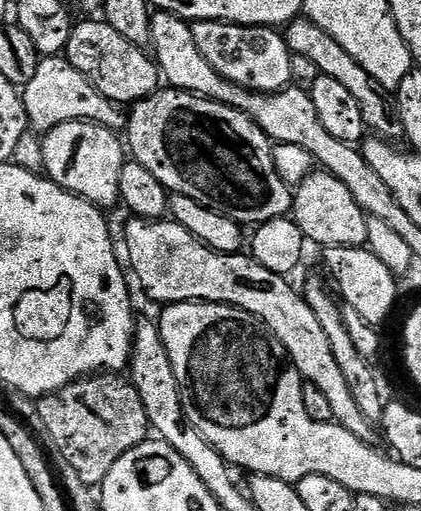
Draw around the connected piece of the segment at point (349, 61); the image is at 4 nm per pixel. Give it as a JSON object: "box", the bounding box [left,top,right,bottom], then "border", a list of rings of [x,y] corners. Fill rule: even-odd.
{"box":[284,17,404,141],"border":[[[299,17],[287,23],[284,36],[293,54],[309,57],[315,63],[319,75],[333,77],[334,80],[340,81],[340,85],[350,90],[352,97],[356,97],[360,105],[360,113],[364,113],[367,132],[373,133],[377,138],[391,141],[403,138],[404,125],[398,116],[395,96],[388,89],[384,89],[384,85],[380,85],[380,81],[376,81],[376,77],[372,77],[372,73],[368,73],[368,69],[364,69],[364,65],[360,65],[356,57],[351,57],[348,49],[344,49],[340,41],[336,41],[336,37],[330,37],[324,29],[320,29],[320,25],[316,25],[305,17]]]}

